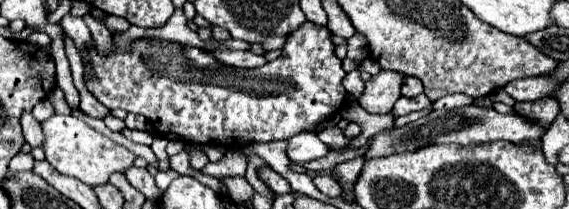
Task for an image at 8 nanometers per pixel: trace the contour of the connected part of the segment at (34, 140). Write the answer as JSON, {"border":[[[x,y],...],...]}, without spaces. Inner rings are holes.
{"border":[[[23,113],[23,117],[21,117],[21,125],[23,125],[25,141],[27,141],[31,147],[41,147],[41,145],[43,145],[41,123],[39,123],[31,113]]]}

